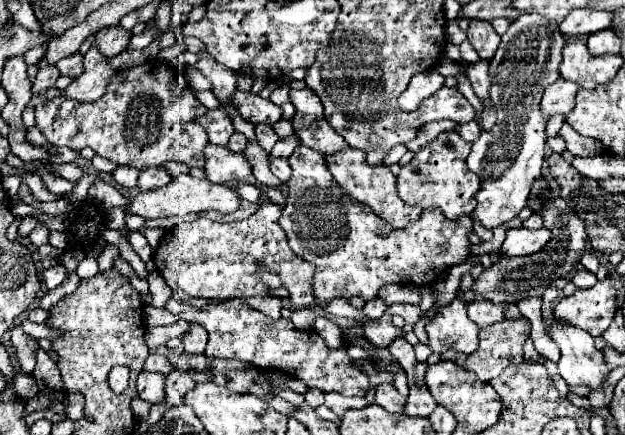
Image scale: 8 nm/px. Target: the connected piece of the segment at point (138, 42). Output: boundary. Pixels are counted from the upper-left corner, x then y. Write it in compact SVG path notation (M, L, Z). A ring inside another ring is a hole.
M146 25L146 31L140 33L140 35L134 35L132 37L132 43L130 43L130 49L146 49L150 43L152 43L152 31L150 31L150 25Z

